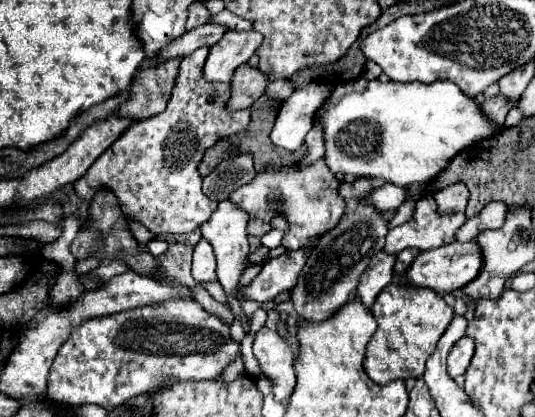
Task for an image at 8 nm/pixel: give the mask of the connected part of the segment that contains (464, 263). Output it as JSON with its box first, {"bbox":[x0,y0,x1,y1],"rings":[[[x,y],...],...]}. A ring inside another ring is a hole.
{"bbox":[406,239,484,293],"rings":[[[474,239],[466,241],[466,243],[452,241],[448,245],[432,249],[432,251],[420,253],[416,257],[416,261],[410,265],[410,269],[406,271],[406,283],[412,287],[428,287],[438,293],[452,293],[452,291],[458,291],[460,287],[468,285],[470,281],[474,281],[482,269],[482,263],[484,263],[484,257],[482,257],[480,245]]]}

